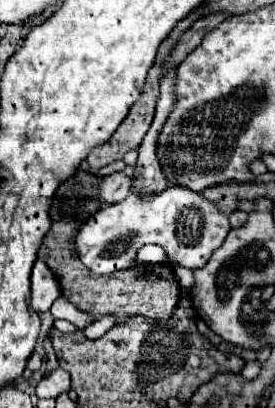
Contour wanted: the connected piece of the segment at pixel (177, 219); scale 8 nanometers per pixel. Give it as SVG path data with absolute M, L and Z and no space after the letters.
M170 185L152 195L132 191L124 201L102 207L80 229L76 251L84 259L84 265L96 275L132 267L138 249L146 243L160 245L166 251L166 257L178 267L202 269L208 263L208 257L212 257L212 253L224 243L228 231L230 223L226 213L220 213L220 209L202 197L202 193Z

